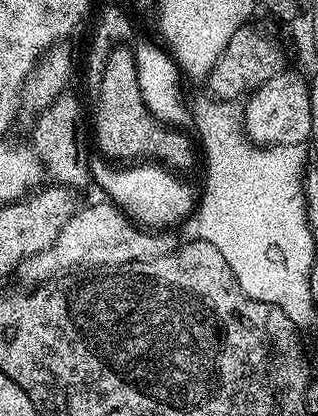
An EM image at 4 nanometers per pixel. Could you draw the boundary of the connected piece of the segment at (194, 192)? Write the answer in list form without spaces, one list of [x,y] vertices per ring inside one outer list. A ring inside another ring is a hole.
[[[95,151],[88,157],[88,169],[92,182],[108,194],[114,206],[120,207],[130,220],[149,229],[165,229],[187,216],[190,218],[199,203],[198,190],[160,164],[116,165]]]

